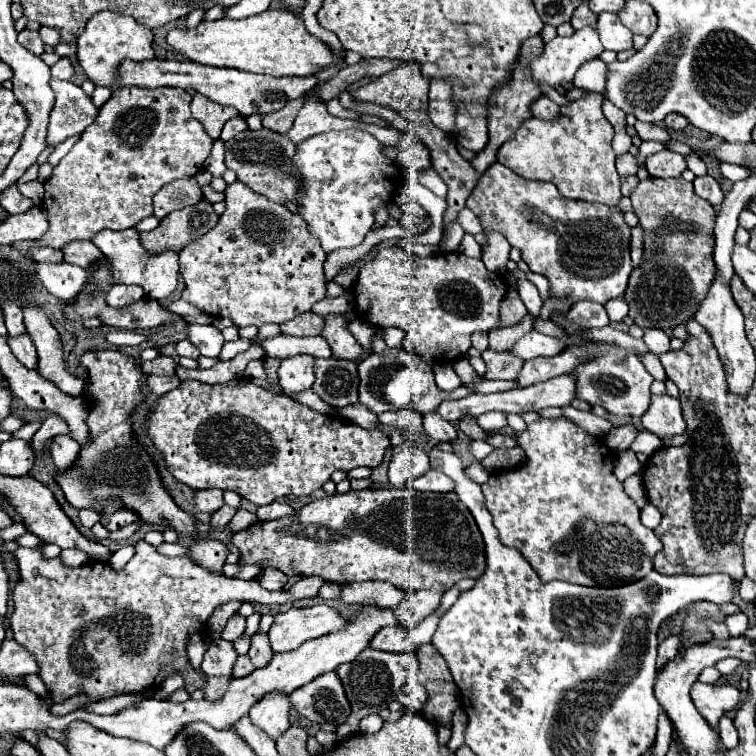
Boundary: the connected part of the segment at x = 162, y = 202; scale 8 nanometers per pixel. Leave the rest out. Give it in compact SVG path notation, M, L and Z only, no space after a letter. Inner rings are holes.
M194 177L188 179L176 179L168 185L164 185L156 197L154 197L154 217L162 219L170 215L176 209L184 209L188 205L194 205L202 199L200 185Z

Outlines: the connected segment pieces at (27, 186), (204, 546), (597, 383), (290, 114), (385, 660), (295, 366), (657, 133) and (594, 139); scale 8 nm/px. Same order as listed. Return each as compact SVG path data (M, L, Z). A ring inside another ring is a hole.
M30 181L30 183L18 183L18 191L24 197L30 197L36 205L40 205L42 197L44 197L44 185L40 181Z
M196 539L188 553L190 559L194 559L196 563L200 563L204 569L208 569L212 573L222 571L226 555L228 555L226 545L222 545L220 541L214 541L214 539Z
M608 349L594 359L576 365L570 375L576 379L576 399L582 399L590 405L600 405L612 415L642 417L650 407L650 385L654 379L636 355Z
M304 95L304 97L296 99L296 101L290 101L284 109L280 109L280 113L270 113L262 121L264 127L268 127L268 129L272 129L276 133L288 133L292 129L292 123L294 123L294 119L296 119L296 115L302 109L306 99L308 99L308 95Z
M372 647L364 649L360 653L360 657L356 657L356 661L352 663L344 663L336 669L338 677L342 679L342 685L346 689L346 697L350 701L352 713L346 719L344 725L340 725L336 729L336 735L340 741L352 737L358 733L358 723L360 719L364 719L366 715L372 713L380 713L382 709L388 709L388 705L392 701L396 701L396 695L400 691L400 687L414 679L418 673L418 661L414 655L406 655L406 653L384 653L384 651L376 651Z
M296 355L292 359L280 361L278 367L278 381L282 389L288 393L298 393L310 389L314 383L314 361L312 355Z
M636 121L634 129L636 129L636 133L640 135L640 139L652 139L652 141L662 141L662 143L670 139L668 131L666 131L664 127L660 127L660 125L654 125L654 123Z
M586 91L584 97L562 105L560 115L550 121L530 117L498 149L498 161L524 179L554 183L566 199L618 205L622 199L620 175L616 173L616 153L610 145L614 129L602 113L602 101L602 93Z

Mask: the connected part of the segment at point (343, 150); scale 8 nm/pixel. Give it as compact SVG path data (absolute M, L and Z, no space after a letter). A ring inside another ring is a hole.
M360 129L314 135L298 143L296 147L298 151L292 163L296 167L296 177L302 177L302 181L306 183L306 193L298 197L300 217L304 217L304 221L308 223L310 233L314 233L320 239L322 249L326 253L332 253L342 247L358 247L374 225L374 209L394 195L396 179L402 177L402 169L382 153L382 145L376 137Z

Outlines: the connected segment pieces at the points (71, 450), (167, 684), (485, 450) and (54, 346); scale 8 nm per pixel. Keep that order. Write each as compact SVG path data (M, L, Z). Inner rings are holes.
M68 435L54 437L50 443L50 455L52 455L52 459L60 471L68 469L74 463L78 451L80 451L80 445Z
M172 673L172 675L160 685L160 689L158 689L158 693L156 693L156 699L168 699L168 695L174 693L176 689L180 689L180 687L184 687L184 677L182 677L180 673Z
M472 441L472 443L470 443L470 453L472 453L478 461L484 459L490 451L492 451L492 447L490 447L488 443L484 443L484 441Z
M24 309L24 323L28 325L28 335L38 349L38 373L52 381L60 391L80 397L84 391L84 381L78 381L68 373L62 341L58 331L50 325L46 313L42 309Z

